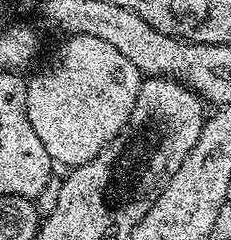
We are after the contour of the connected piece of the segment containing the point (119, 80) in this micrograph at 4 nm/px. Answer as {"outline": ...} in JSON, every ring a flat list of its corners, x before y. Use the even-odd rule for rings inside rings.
{"outline":[[69,36,57,49,53,52,53,57,38,70,32,77,28,77,25,93,27,94,27,118,31,118,31,126,35,129,35,135,39,137,39,142,43,142,43,147,47,149,47,154,58,165,69,164,68,166,76,166,78,164,86,164,91,162,91,158,95,158,109,143,114,140,123,130,123,126,129,121,131,110,135,106,135,98,141,89,141,81,143,74,131,63,131,58,123,58,123,54,119,54,119,50,115,50,115,46,111,46,108,42,103,42,103,38,91,38,90,36]]}

